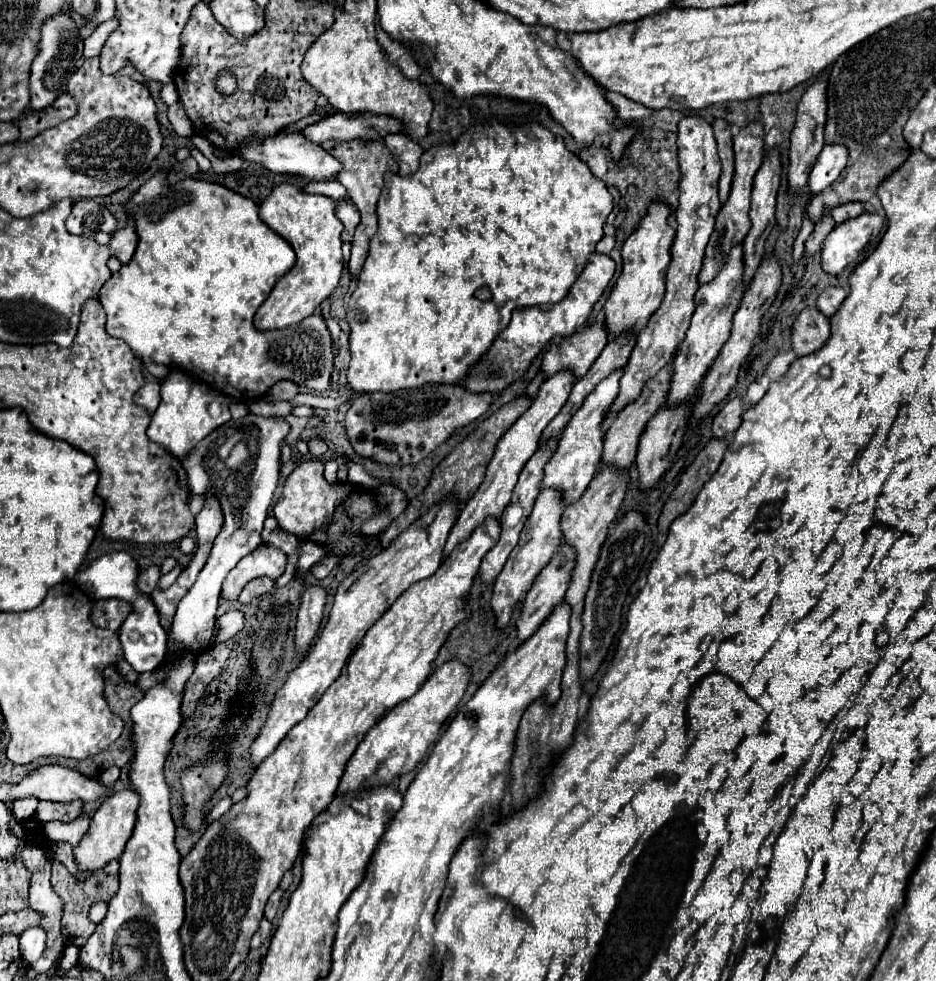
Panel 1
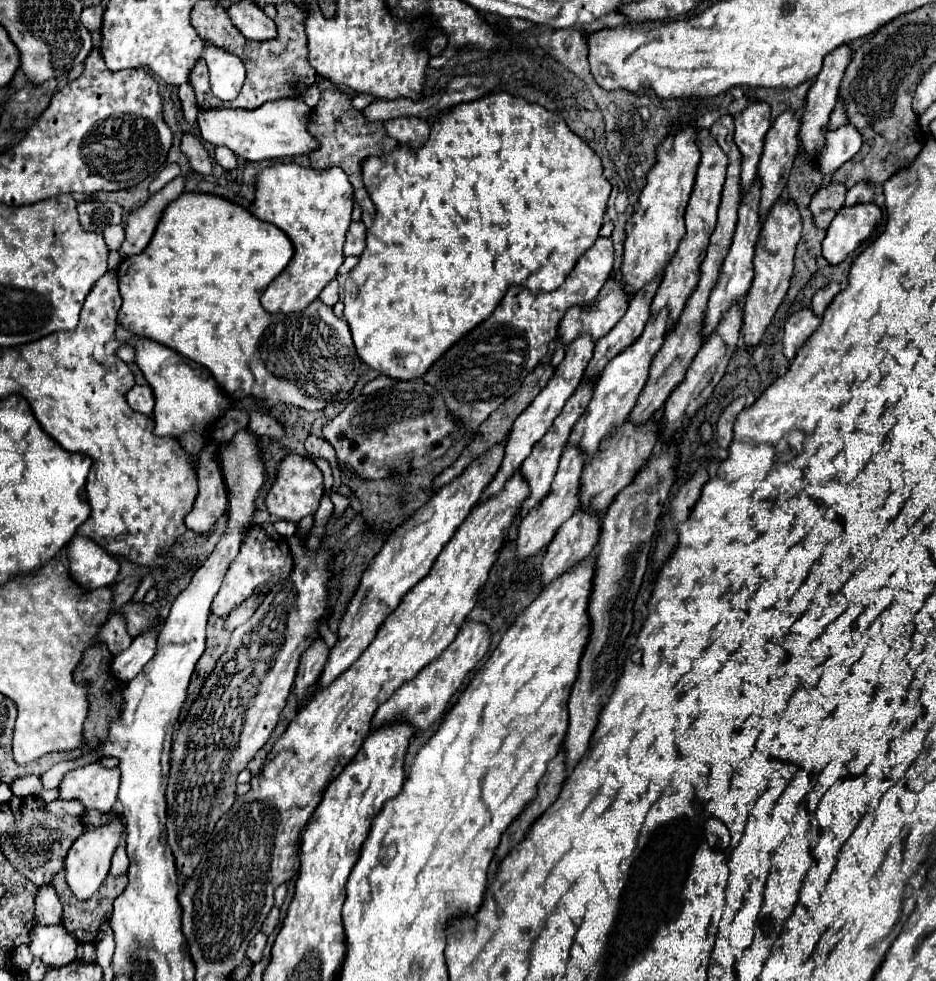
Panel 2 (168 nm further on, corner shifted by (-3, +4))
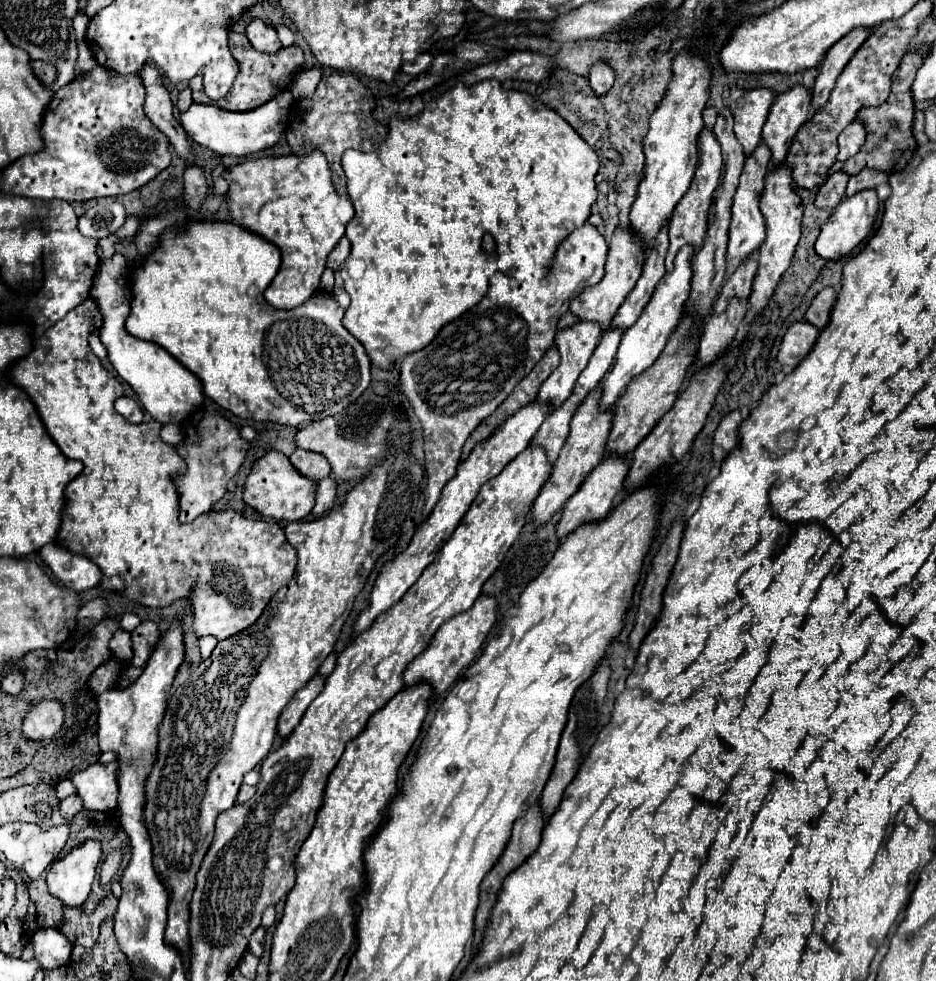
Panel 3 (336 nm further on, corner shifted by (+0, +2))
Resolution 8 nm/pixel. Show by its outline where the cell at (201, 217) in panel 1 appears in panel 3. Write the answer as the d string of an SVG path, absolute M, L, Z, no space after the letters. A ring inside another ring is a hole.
M198 220L188 222L186 232L168 230L162 236L160 244L162 246L158 246L152 254L146 256L142 266L132 266L134 298L132 298L130 316L126 320L126 330L136 338L142 338L142 340L148 340L148 342L162 346L174 358L178 358L182 366L186 366L194 376L200 378L204 396L214 400L218 406L222 406L224 410L228 410L234 416L244 418L244 420L276 422L282 426L300 426L304 422L318 422L326 416L334 416L334 414L342 412L368 388L368 384L370 384L370 358L368 358L364 346L342 326L344 308L328 292L319 289L309 300L296 307L292 312L282 312L282 310L276 310L270 304L266 304L262 292L266 290L266 286L272 282L272 278L276 276L276 272L280 268L280 250L274 244L270 244L270 242L262 240L260 236L254 236L252 232L246 232L244 228L230 224L230 222L198 222Z

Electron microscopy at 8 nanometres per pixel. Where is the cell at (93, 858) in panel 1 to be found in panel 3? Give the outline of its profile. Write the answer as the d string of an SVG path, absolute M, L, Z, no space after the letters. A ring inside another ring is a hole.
M88 840L62 860L54 862L46 876L50 896L58 898L64 906L70 908L82 906L90 894L100 856L100 842Z

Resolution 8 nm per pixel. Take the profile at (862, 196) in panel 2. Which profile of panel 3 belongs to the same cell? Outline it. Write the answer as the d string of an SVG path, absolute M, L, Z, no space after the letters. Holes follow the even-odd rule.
M862 170L856 176L850 178L848 188L846 188L846 196L852 196L864 188L876 188L880 184L888 182L888 174L882 170Z

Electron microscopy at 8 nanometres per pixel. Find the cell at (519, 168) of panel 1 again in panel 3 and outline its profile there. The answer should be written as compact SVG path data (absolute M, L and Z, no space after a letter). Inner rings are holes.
M484 80L470 86L464 82L456 82L442 94L428 100L424 110L418 116L414 116L414 120L402 120L402 116L396 116L388 124L386 140L382 140L382 146L378 146L374 152L350 150L342 154L342 166L348 178L348 196L356 208L356 220L352 220L350 226L346 228L346 238L352 242L352 252L340 268L344 278L344 288L352 298L350 308L344 314L344 328L350 334L358 336L358 340L364 344L370 360L376 366L388 370L394 362L398 364L406 354L426 348L426 344L434 340L434 336L444 324L456 320L474 304L478 304L478 300L486 296L490 274L504 272L512 276L516 272L530 272L530 278L542 278L550 266L550 260L556 254L558 244L574 228L580 228L590 216L590 208L598 196L596 182L594 182L598 164L600 162L596 152L578 136L578 132L574 132L574 128L570 128L570 124L566 124L566 120L558 116L558 112L534 100L526 92L502 88L498 80ZM484 234L492 234L496 244L494 254L484 252L482 248Z

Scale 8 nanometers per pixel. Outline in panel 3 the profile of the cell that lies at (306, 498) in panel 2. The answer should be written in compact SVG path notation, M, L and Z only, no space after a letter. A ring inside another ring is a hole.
M272 450L252 464L252 472L246 478L242 498L248 506L252 506L264 518L296 522L296 520L304 520L312 512L316 486L318 486L316 482L306 480L304 476L300 476L296 472L296 468L290 464L288 456Z

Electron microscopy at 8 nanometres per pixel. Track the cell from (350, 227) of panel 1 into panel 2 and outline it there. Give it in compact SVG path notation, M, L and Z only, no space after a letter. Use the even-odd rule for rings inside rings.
M351 222L351 228L345 238L345 256L359 256L365 250L365 226L363 222Z

